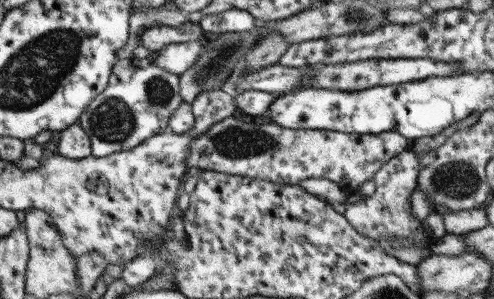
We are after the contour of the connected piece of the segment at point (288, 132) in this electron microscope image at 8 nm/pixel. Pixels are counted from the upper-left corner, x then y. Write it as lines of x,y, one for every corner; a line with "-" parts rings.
228,116
211,125
190,142
186,169
189,172
209,170
222,174
234,174
288,186
297,186
304,179
328,179
336,183
345,195
349,195
359,192
359,186
366,181
373,180
374,175
380,167
384,166
384,163
407,151
411,145
411,140
393,131
382,134
349,134
332,130
286,129
274,122
246,123

